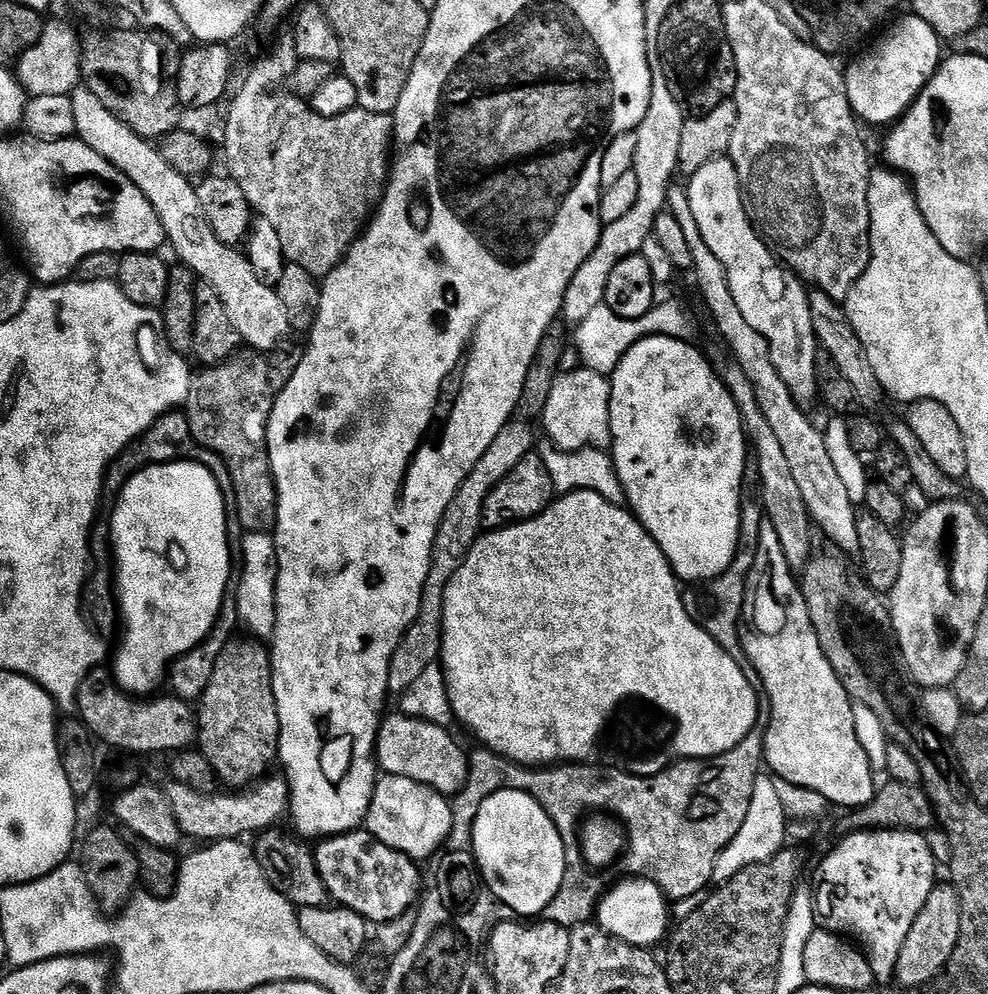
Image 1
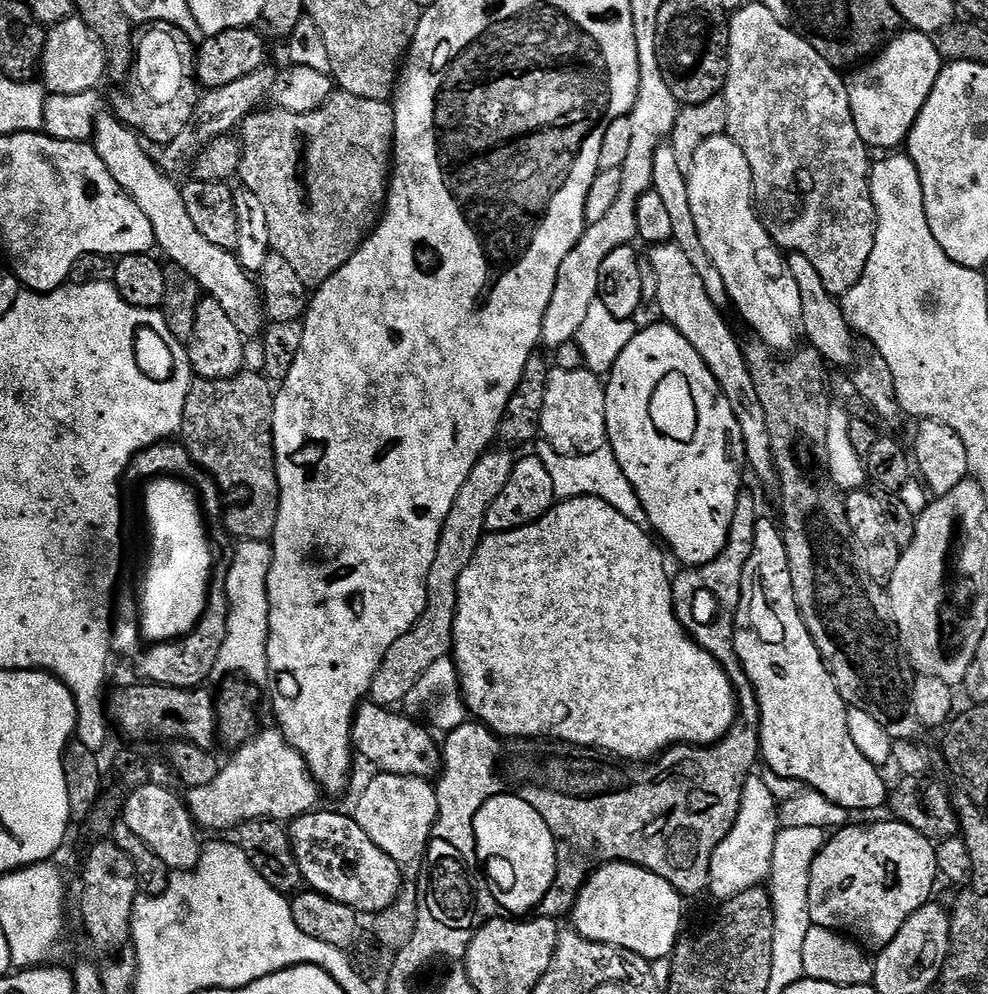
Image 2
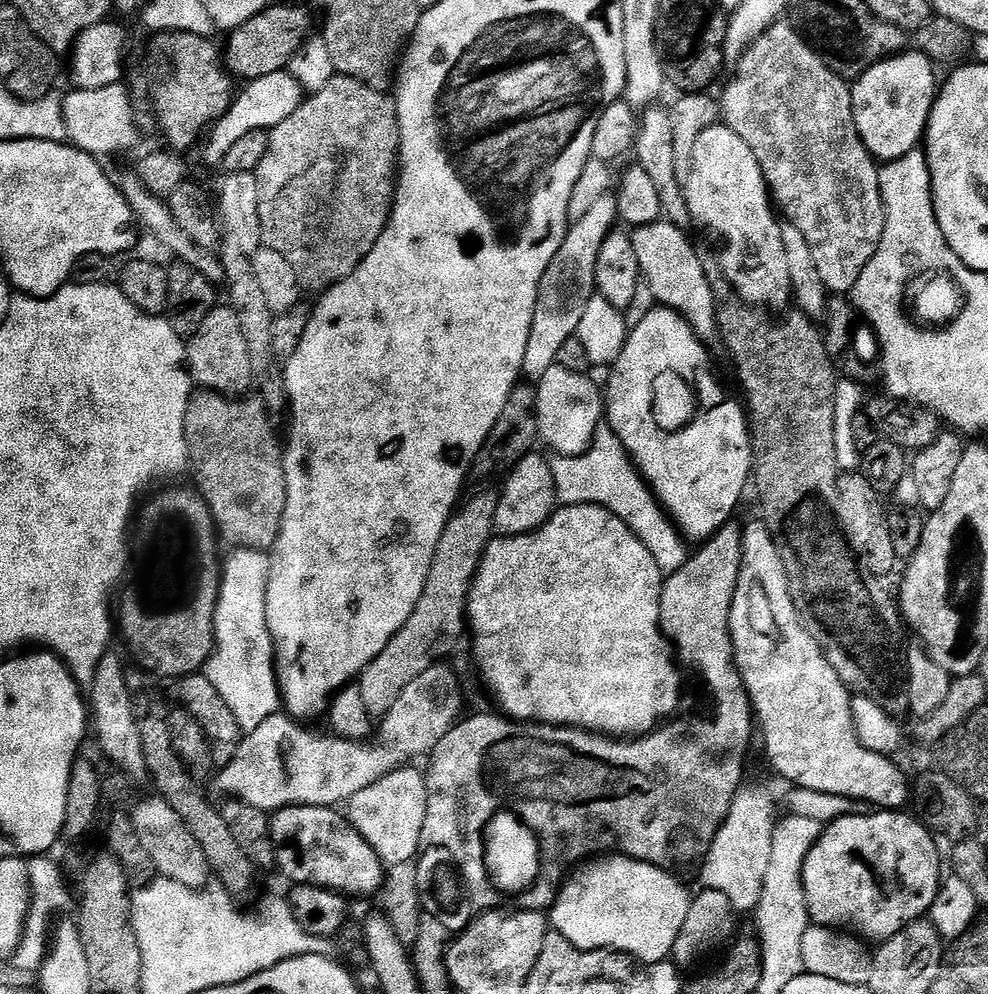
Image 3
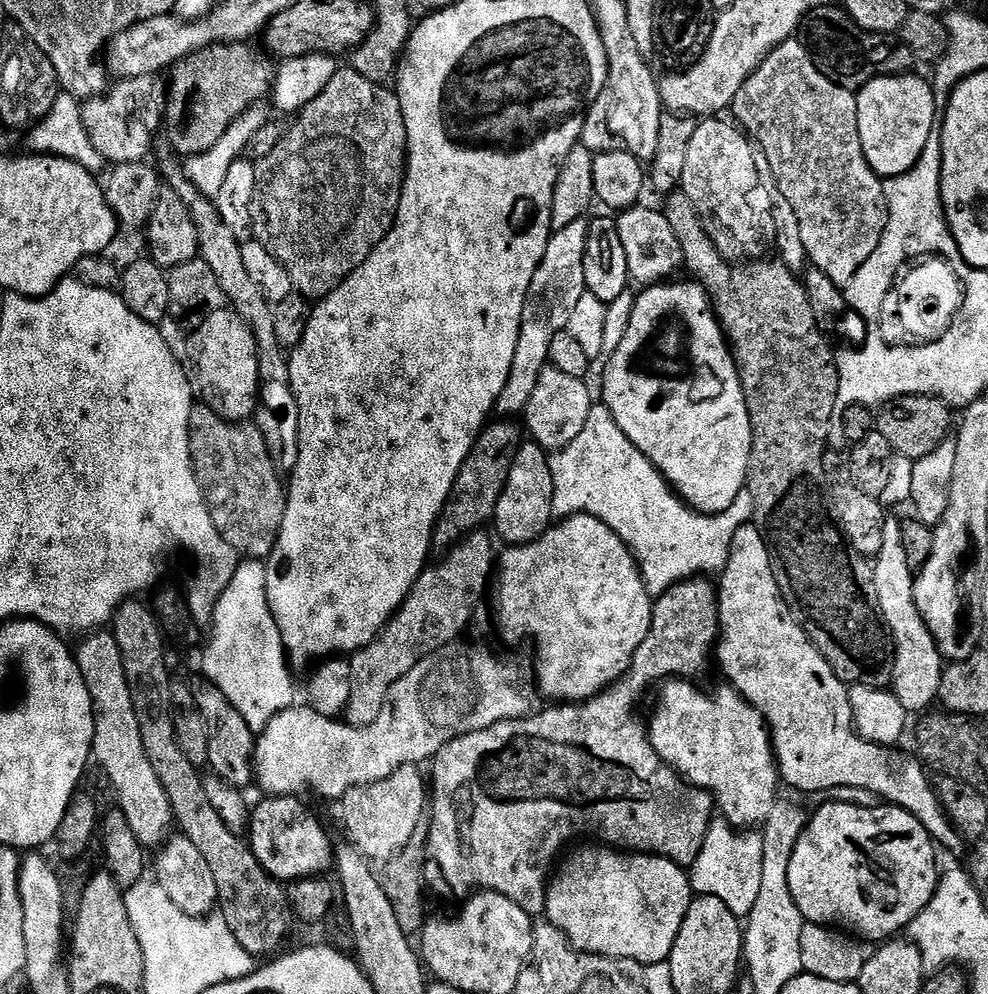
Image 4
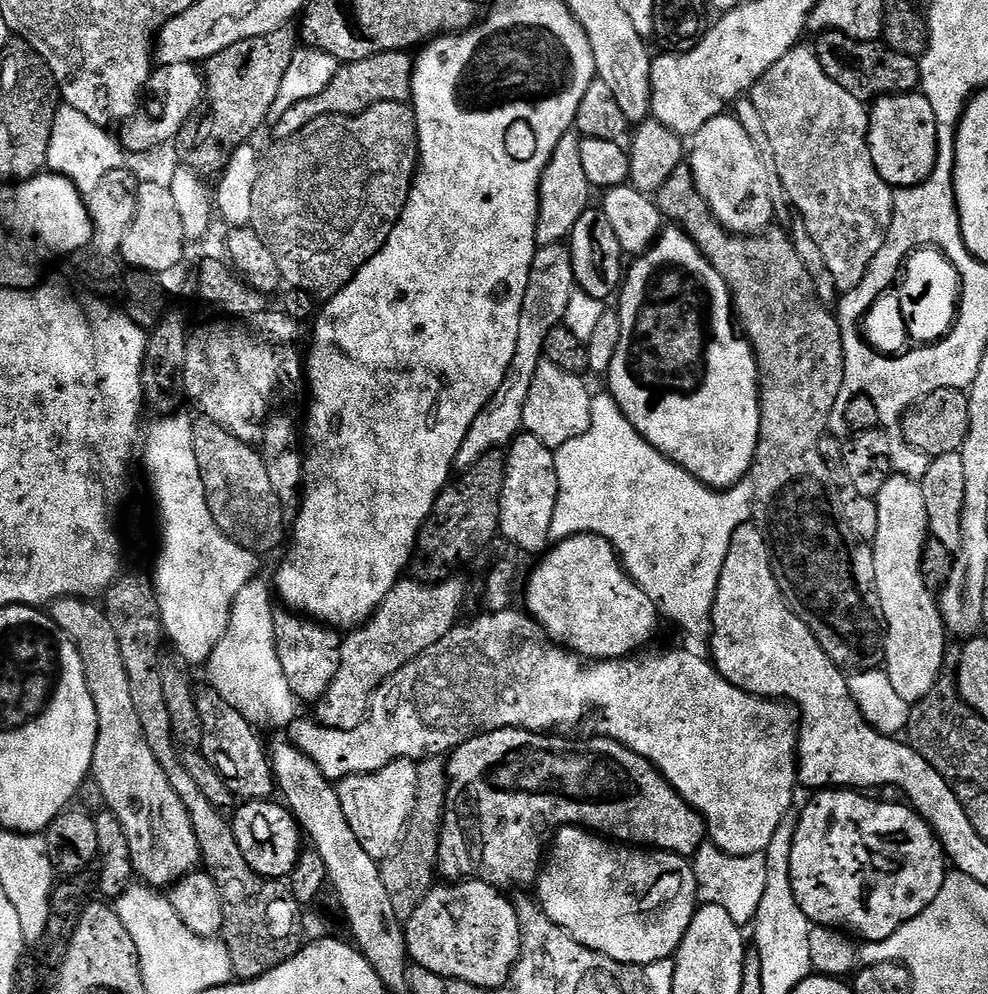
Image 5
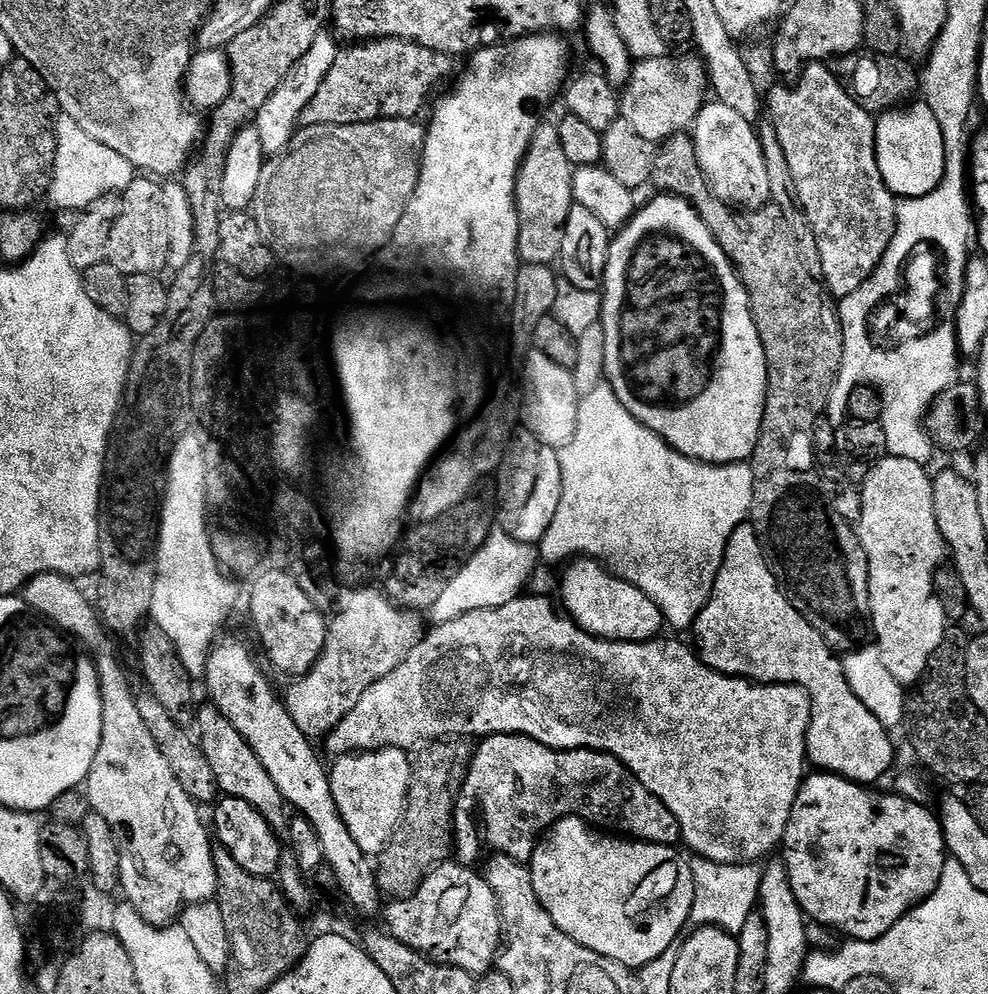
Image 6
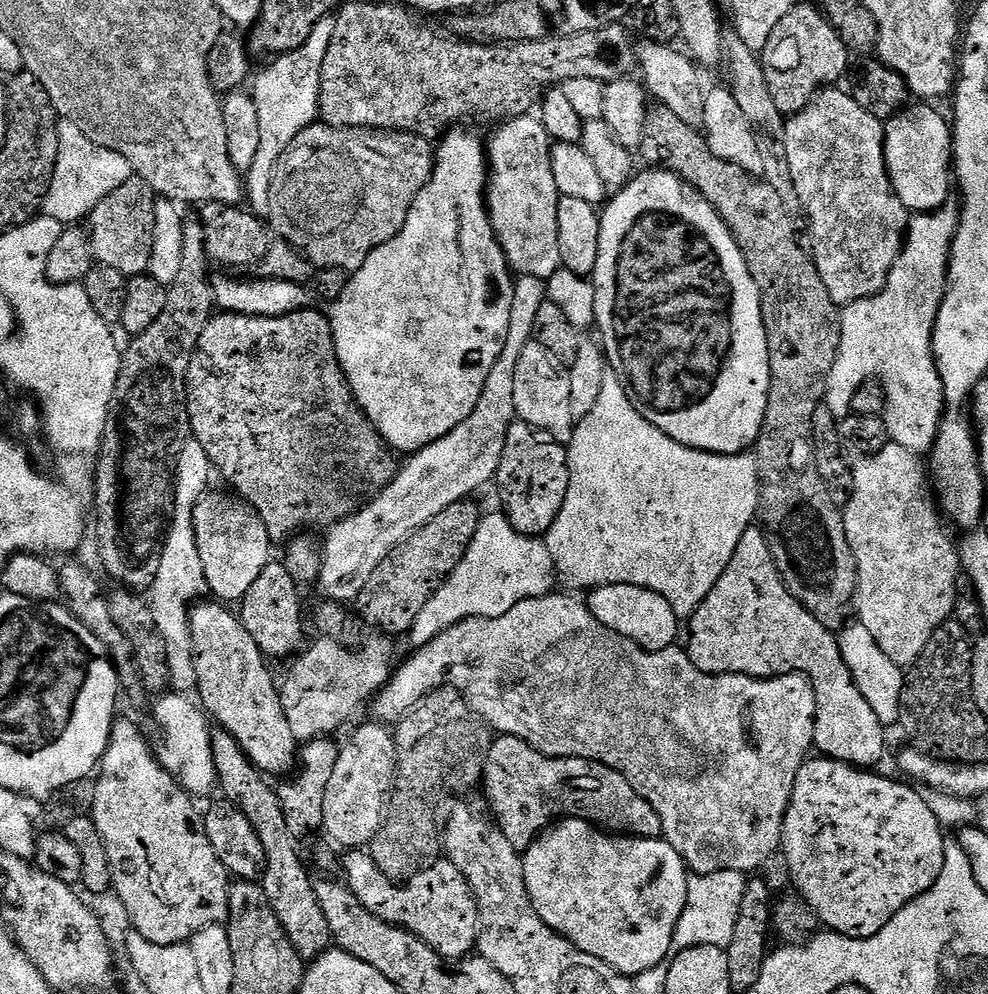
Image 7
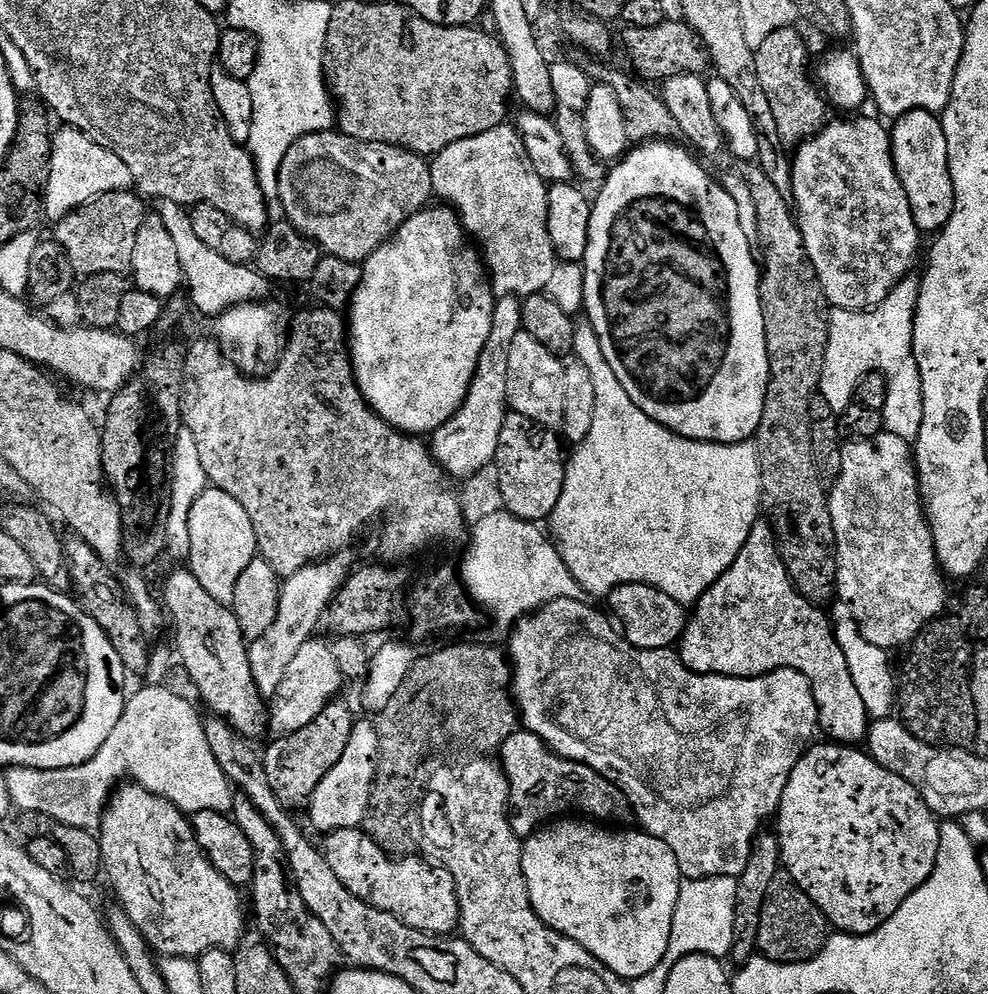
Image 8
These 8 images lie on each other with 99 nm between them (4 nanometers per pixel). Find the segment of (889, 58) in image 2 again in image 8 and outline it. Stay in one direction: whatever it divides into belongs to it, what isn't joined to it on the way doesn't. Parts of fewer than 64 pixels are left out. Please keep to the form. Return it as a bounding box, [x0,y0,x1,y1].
[891,110,954,233]

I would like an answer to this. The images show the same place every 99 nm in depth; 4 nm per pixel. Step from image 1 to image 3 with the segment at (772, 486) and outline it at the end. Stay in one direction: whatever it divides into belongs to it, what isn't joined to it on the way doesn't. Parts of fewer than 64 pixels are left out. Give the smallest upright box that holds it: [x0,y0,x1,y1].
[631,218,720,346]

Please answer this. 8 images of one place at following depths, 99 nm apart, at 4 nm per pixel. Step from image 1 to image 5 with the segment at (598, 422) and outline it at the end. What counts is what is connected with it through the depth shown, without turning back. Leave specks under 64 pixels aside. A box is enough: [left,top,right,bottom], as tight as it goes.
[522,360,593,450]

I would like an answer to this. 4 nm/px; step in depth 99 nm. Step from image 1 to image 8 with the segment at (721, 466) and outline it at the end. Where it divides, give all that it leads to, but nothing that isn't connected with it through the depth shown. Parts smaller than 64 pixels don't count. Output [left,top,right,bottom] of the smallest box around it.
[582,140,770,444]

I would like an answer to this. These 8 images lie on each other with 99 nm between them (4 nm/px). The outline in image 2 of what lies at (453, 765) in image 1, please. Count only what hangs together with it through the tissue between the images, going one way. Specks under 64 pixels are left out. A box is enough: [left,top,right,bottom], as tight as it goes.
[354,702,442,780]

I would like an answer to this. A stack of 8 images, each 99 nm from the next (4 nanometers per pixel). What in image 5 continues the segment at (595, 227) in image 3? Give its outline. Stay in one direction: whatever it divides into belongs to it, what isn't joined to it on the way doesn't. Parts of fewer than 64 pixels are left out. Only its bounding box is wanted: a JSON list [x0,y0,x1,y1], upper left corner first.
[454,244,577,469]

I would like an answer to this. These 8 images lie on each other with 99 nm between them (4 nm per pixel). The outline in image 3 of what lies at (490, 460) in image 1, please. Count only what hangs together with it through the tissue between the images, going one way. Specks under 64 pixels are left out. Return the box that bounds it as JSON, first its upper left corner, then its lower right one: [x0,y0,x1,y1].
[358,491,500,718]

